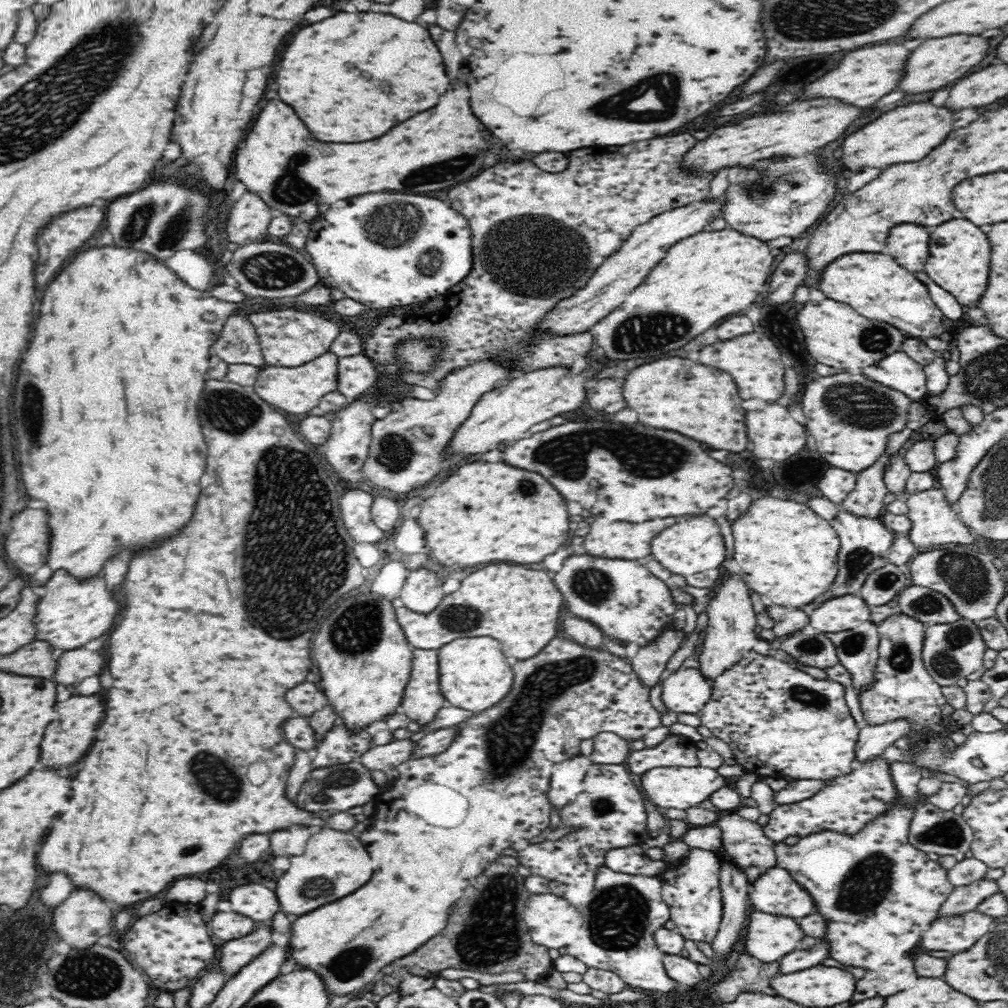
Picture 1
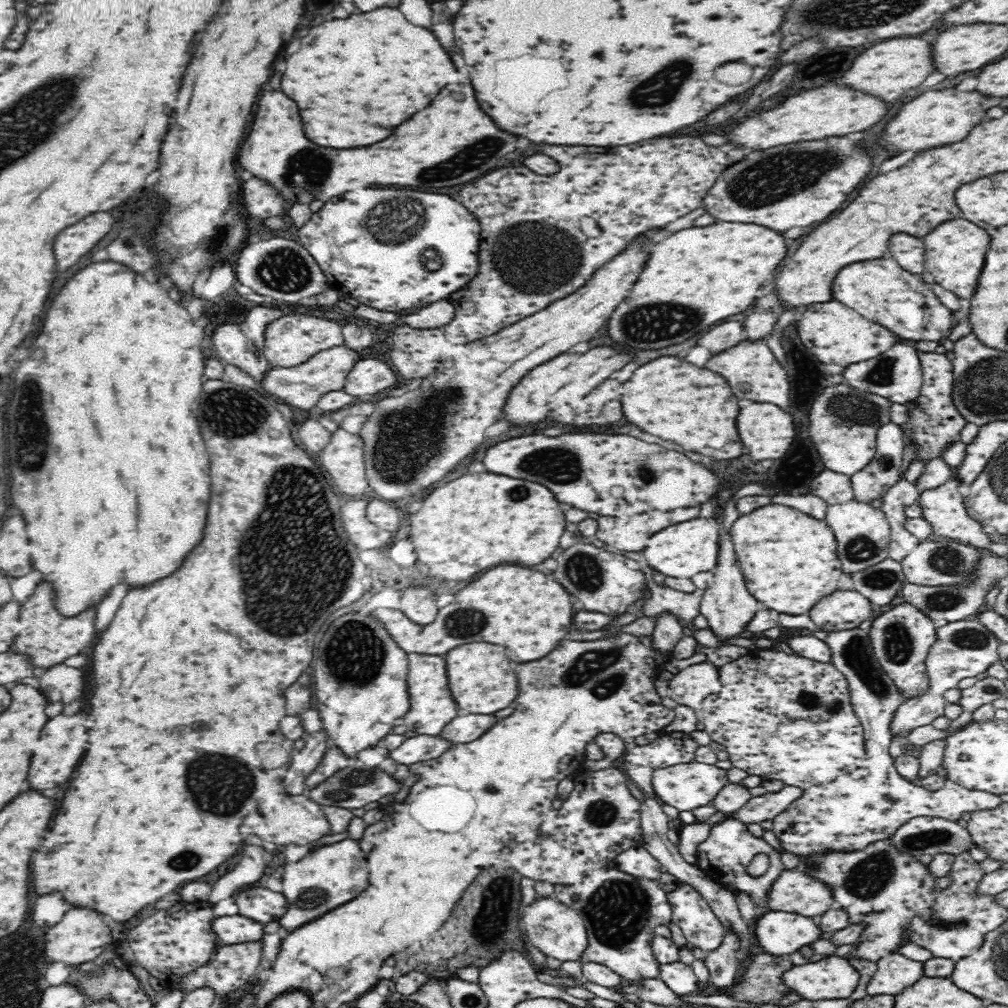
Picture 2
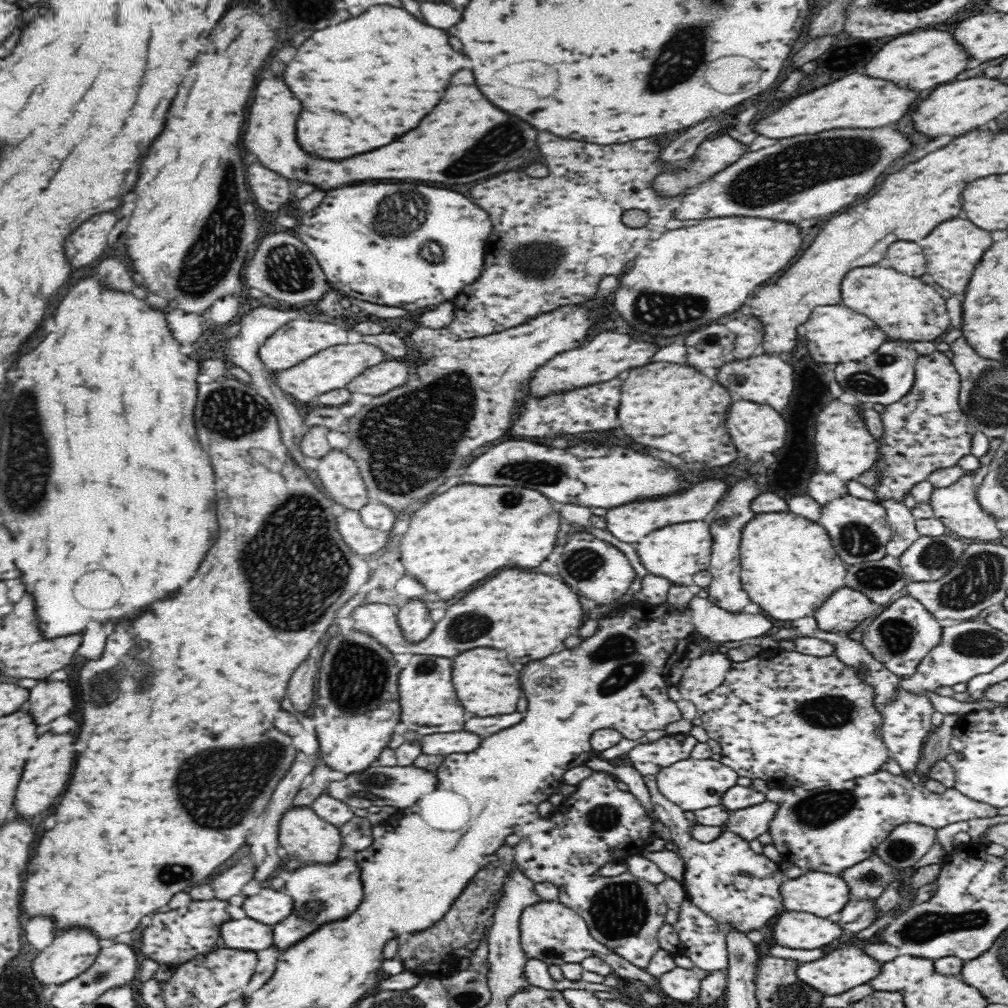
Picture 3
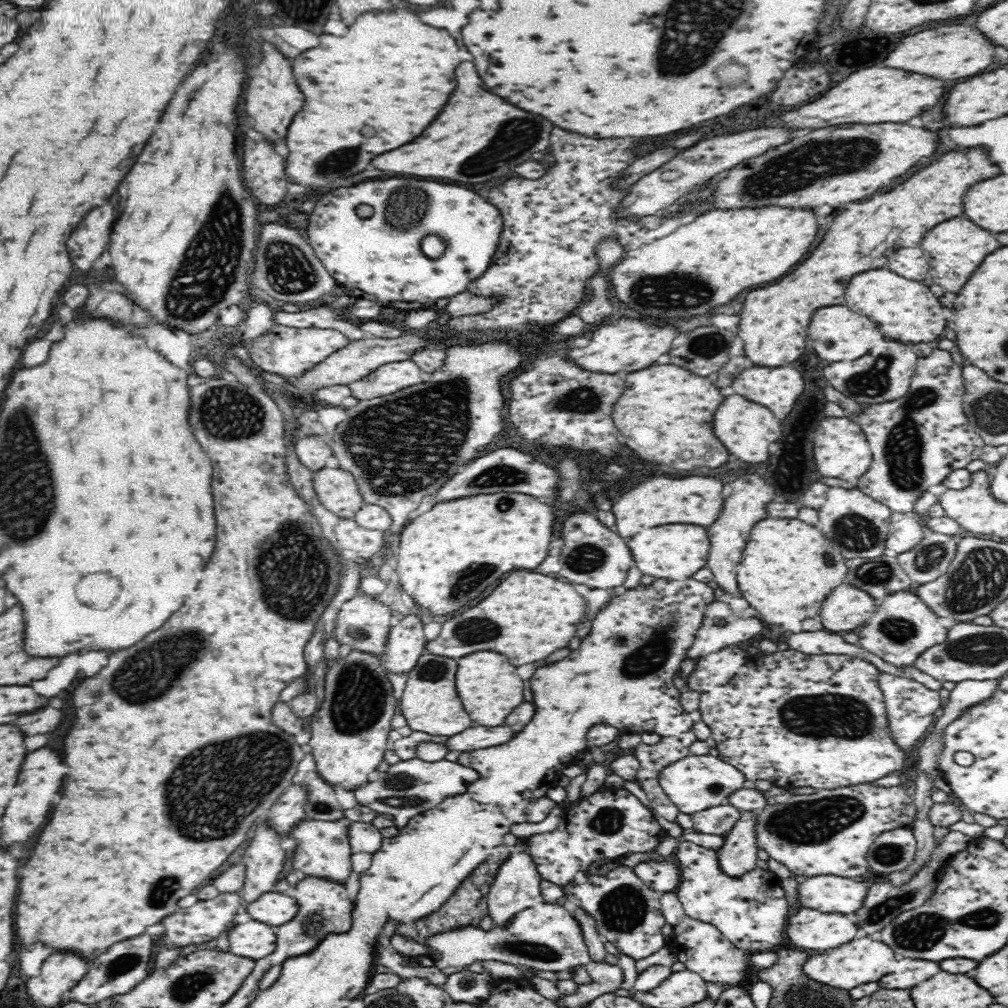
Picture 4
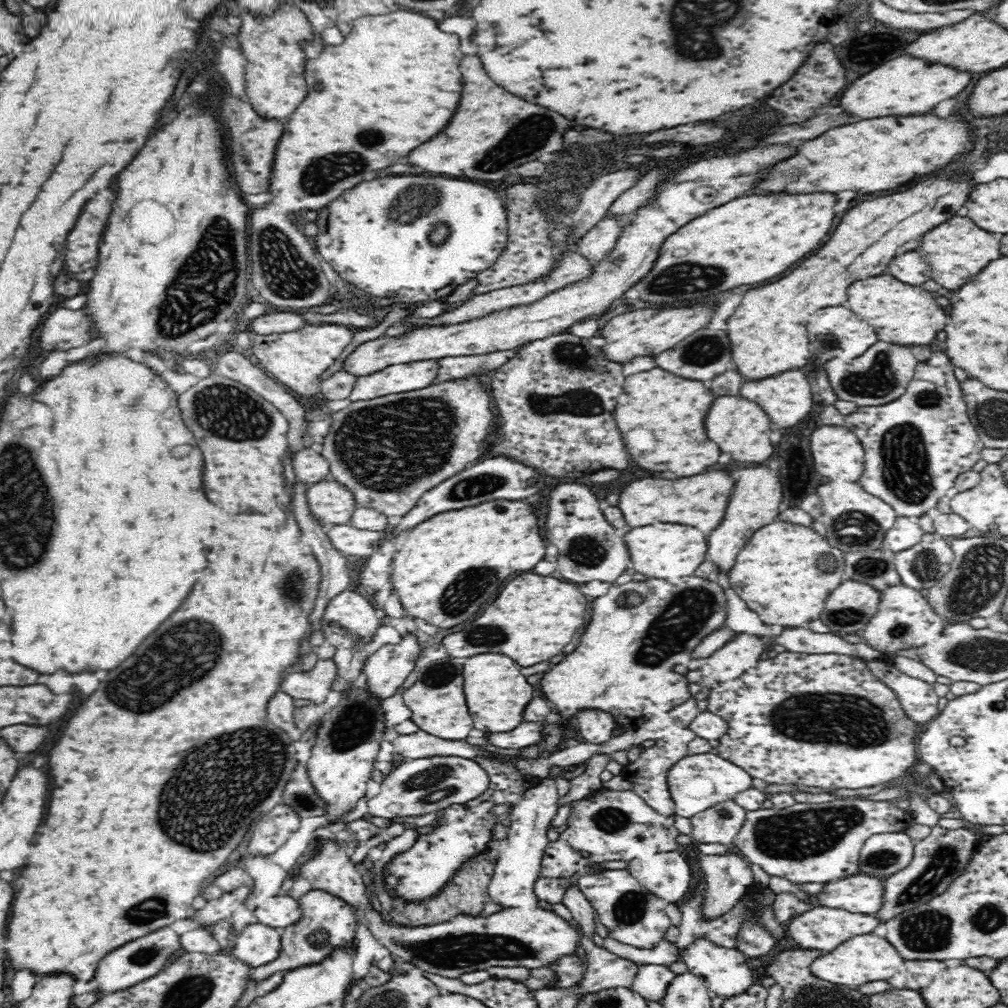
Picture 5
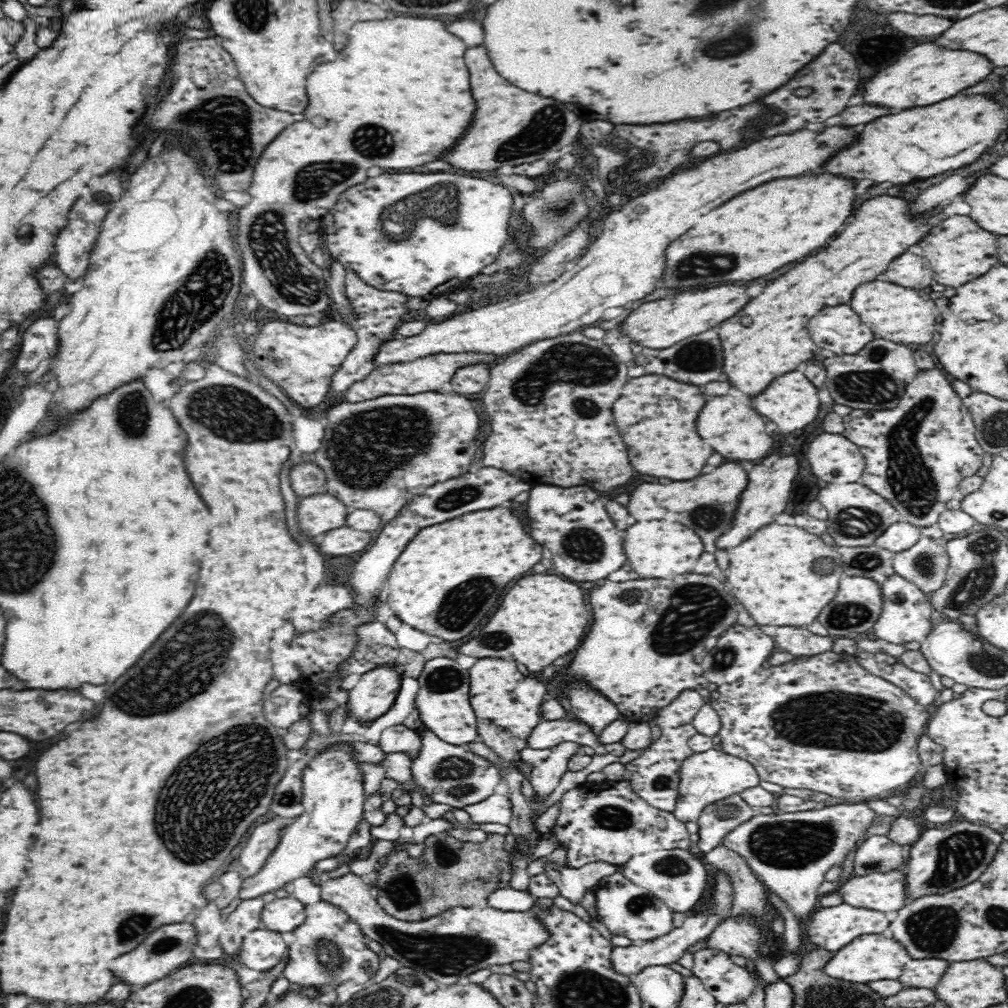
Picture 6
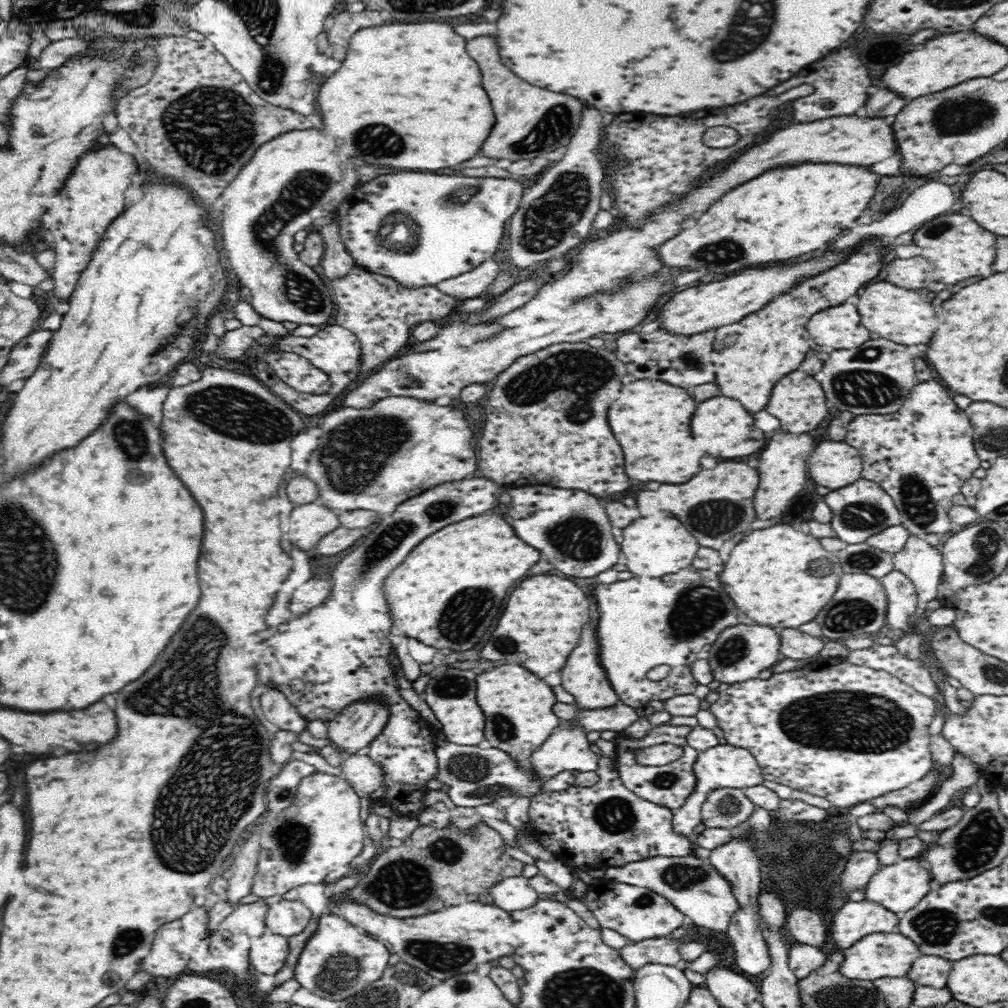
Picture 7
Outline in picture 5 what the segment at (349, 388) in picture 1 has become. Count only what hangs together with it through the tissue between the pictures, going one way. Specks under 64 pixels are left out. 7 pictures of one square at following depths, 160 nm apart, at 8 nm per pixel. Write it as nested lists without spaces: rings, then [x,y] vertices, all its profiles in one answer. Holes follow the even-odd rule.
[[[416,360],[409,364],[394,364],[374,374],[355,380],[349,400],[372,400],[380,396],[411,392],[434,384],[438,374],[438,360]]]

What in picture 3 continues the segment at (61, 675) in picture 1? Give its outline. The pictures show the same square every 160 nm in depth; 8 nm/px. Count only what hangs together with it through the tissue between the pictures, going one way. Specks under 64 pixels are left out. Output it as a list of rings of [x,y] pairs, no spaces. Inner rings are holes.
[[[67,678],[38,680],[36,688],[30,692],[30,712],[36,724],[52,722],[58,716],[70,714],[76,706],[76,694]]]

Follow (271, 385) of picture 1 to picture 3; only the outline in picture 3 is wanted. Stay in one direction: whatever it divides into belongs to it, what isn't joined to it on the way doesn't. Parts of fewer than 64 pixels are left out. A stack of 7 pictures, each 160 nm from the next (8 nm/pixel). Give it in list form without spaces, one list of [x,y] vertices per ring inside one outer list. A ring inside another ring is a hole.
[[[365,342],[339,344],[313,354],[310,359],[296,364],[293,368],[274,372],[274,379],[290,398],[296,398],[300,402],[312,402],[322,393],[346,388],[350,380],[362,374],[366,368],[381,364],[388,358],[387,353],[373,344]]]

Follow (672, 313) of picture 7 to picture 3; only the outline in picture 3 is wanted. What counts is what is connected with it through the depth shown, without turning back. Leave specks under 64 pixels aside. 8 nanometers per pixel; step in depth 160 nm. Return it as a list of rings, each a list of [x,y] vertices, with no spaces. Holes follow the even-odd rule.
[[[614,331],[602,332],[589,341],[588,346],[576,347],[557,354],[554,359],[539,367],[529,378],[528,397],[543,399],[552,393],[563,393],[612,380],[624,370],[648,364],[650,356],[654,354],[656,346],[650,342],[636,342],[628,334],[618,334]]]

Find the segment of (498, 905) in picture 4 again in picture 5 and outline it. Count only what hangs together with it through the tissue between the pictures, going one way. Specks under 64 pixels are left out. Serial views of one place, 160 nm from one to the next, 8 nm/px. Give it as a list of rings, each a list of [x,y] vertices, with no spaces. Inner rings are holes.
[[[545,777],[539,781],[538,786],[524,793],[524,799],[516,808],[511,808],[512,818],[507,829],[508,848],[501,852],[487,888],[490,900],[500,905],[501,910],[538,907],[540,900],[536,896],[534,885],[540,877],[541,860],[549,842],[546,827],[553,822],[559,806],[555,781]]]

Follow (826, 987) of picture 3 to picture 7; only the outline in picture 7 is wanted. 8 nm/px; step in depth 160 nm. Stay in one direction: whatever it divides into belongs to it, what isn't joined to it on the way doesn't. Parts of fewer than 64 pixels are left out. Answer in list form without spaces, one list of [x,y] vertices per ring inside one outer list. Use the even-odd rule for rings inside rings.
[[[874,933],[864,936],[844,952],[844,960],[840,962],[838,971],[845,977],[854,980],[871,980],[884,978],[884,976],[906,976],[912,968],[914,961],[920,956],[920,949],[914,941],[902,933]]]

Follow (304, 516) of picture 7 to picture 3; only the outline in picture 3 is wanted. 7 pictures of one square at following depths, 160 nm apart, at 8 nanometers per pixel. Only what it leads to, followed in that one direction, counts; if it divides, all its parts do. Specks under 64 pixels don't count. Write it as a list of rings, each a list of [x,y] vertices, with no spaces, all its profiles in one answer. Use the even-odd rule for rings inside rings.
[[[334,448],[315,461],[316,474],[326,496],[350,510],[360,510],[369,503],[367,486],[356,461],[344,449]]]

